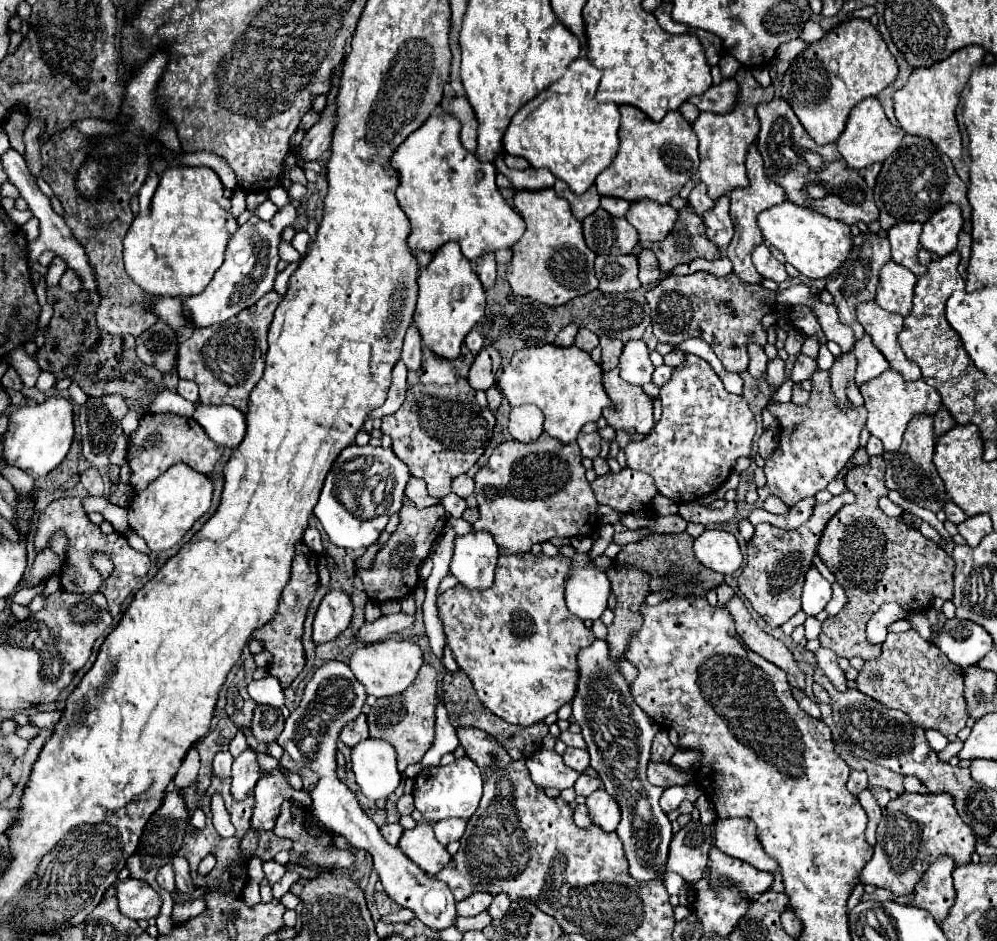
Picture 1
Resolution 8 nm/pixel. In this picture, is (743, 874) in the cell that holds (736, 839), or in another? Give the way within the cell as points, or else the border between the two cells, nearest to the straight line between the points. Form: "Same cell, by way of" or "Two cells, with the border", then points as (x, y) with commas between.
Two cells, with the border (713, 843), (726, 856), (744, 861), (746, 864), (761, 871), (777, 873)

